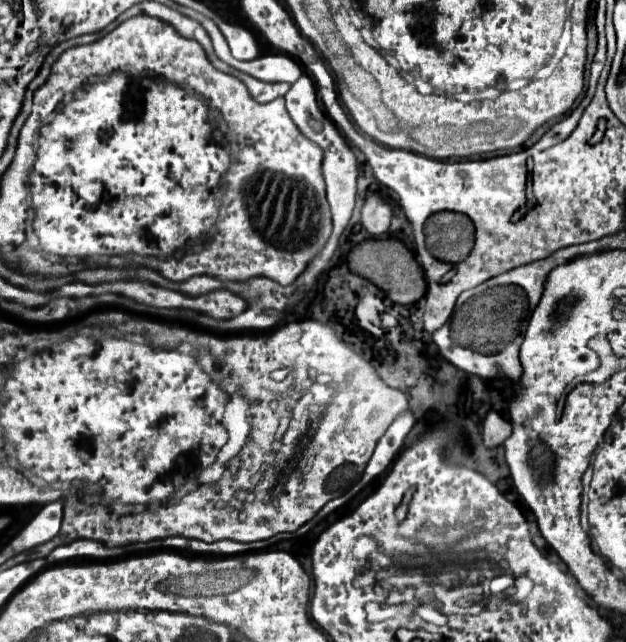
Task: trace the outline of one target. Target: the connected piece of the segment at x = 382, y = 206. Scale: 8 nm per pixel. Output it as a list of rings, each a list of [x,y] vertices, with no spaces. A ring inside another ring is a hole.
[[[372,194],[364,202],[362,226],[370,232],[370,236],[374,236],[374,238],[384,236],[390,228],[390,218],[392,218],[392,208],[378,194]]]

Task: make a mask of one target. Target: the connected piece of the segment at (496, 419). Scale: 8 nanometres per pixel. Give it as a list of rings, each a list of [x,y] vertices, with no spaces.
[[[490,410],[482,422],[482,438],[488,448],[496,448],[510,434],[510,424],[496,412]]]

